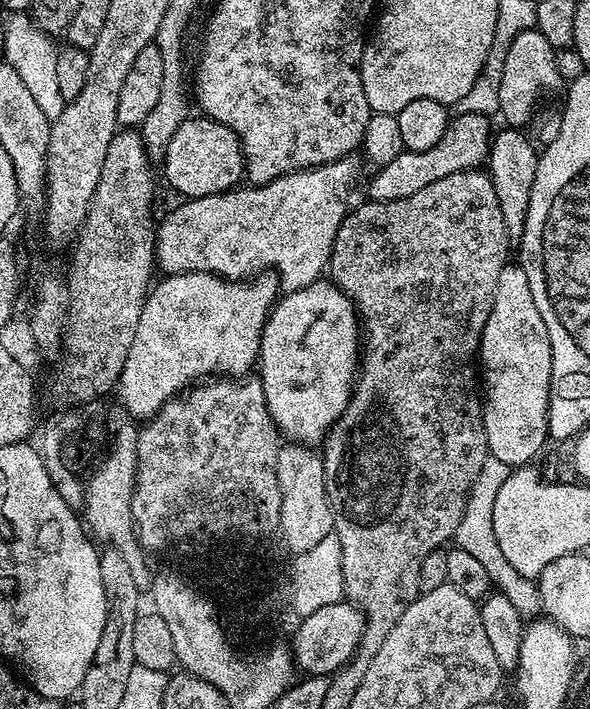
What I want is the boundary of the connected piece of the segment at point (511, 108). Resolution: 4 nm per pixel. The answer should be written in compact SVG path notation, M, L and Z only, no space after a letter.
M537 28L522 30L514 42L510 42L510 50L506 50L506 62L502 62L502 82L498 86L499 115L504 116L504 124L517 130L527 129L536 107L543 96L556 92L562 83L558 52L546 42L545 36Z

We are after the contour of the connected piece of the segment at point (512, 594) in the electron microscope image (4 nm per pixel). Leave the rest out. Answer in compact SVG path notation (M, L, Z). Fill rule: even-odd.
M489 459L482 466L478 478L474 478L474 486L468 492L466 510L462 514L462 522L458 522L458 530L454 537L455 547L466 550L477 562L486 566L486 574L491 578L493 585L517 608L518 614L525 618L536 618L541 615L540 589L536 580L527 580L498 550L498 538L494 538L494 498L498 498L498 490L502 490L502 482L506 482L510 465Z

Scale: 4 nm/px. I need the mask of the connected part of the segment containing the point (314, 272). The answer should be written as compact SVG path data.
M344 156L341 160L335 160L329 164L323 164L317 168L302 168L298 172L291 172L285 176L279 176L269 182L269 184L257 184L255 186L237 186L226 192L210 194L209 196L194 196L185 199L184 204L177 206L173 212L168 212L164 216L164 221L155 225L156 229L156 262L155 267L161 268L164 276L177 276L183 272L213 272L215 276L223 276L225 280L235 280L237 282L247 281L253 276L259 276L261 272L273 271L276 273L280 287L285 293L294 290L302 290L302 286L310 286L315 280L321 279L325 275L328 267L328 260L332 256L334 238L338 234L338 226L342 226L344 217L350 211L348 195L352 192L352 183L356 180L360 168L355 164L352 156Z

